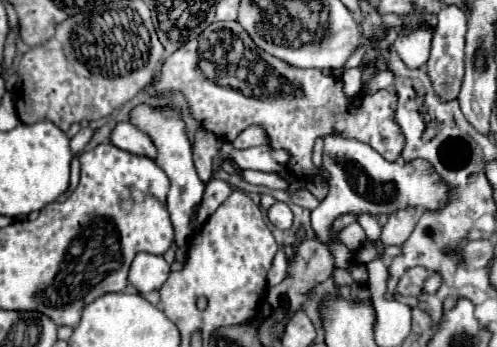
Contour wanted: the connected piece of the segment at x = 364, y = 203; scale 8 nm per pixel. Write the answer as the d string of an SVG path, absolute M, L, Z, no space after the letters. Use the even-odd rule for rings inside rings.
M329 136L329 144L323 148L323 168L331 174L329 178L329 198L325 198L313 212L311 212L311 228L315 238L325 244L335 259L337 268L344 268L351 275L356 284L368 283L369 276L366 266L359 265L353 260L354 255L343 242L333 236L333 220L341 214L353 212L367 212L375 214L391 214L405 206L435 210L445 206L447 202L447 184L439 180L433 168L427 162L413 160L409 164L403 162L385 162L371 146L363 142ZM342 260L344 260L342 262Z

